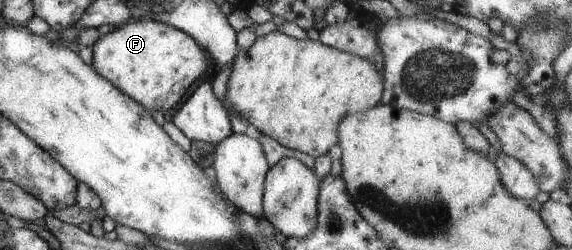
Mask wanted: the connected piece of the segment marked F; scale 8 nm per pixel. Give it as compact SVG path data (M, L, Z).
M131 19L102 35L91 51L95 71L150 114L179 105L185 92L207 69L207 55L189 34L155 20Z

